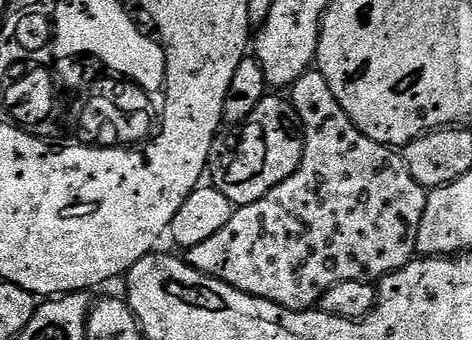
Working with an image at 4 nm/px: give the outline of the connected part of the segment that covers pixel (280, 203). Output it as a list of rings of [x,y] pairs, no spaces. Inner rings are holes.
[[[316,69],[306,71],[294,82],[292,102],[302,122],[306,140],[306,148],[296,173],[292,173],[292,177],[288,177],[283,183],[276,185],[276,189],[272,189],[264,197],[260,197],[260,201],[252,201],[248,205],[237,208],[234,216],[228,221],[228,225],[224,225],[224,229],[220,229],[220,233],[208,237],[208,241],[200,241],[200,245],[192,245],[185,252],[184,258],[200,273],[232,285],[236,289],[240,289],[240,293],[248,293],[252,297],[272,301],[284,309],[308,311],[321,304],[324,293],[328,293],[328,289],[332,289],[332,285],[361,279],[366,283],[374,283],[381,281],[386,275],[391,275],[393,271],[400,270],[404,265],[408,265],[416,255],[416,233],[420,233],[420,217],[424,217],[424,205],[428,191],[427,188],[418,184],[416,177],[412,177],[412,173],[408,173],[408,165],[395,148],[385,147],[372,141],[372,137],[365,135],[350,120],[348,113],[344,113],[340,101],[336,101],[332,89],[328,89],[328,81],[324,81],[324,77]]]

